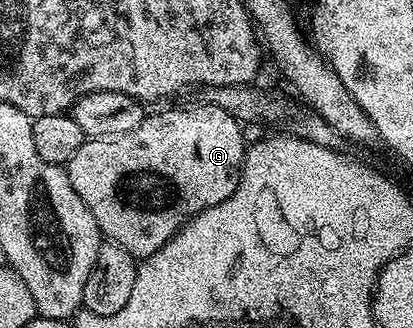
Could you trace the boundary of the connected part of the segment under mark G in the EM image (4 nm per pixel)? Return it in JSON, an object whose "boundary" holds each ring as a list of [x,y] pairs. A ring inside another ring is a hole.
{"boundary":[[[210,104],[198,105],[188,110],[148,113],[133,132],[125,132],[120,138],[84,140],[73,160],[67,162],[65,169],[69,184],[73,184],[73,192],[81,196],[85,208],[93,212],[100,235],[106,241],[125,248],[136,260],[156,254],[189,219],[205,212],[205,208],[213,208],[213,204],[229,200],[243,175],[244,127],[221,108]]]}

